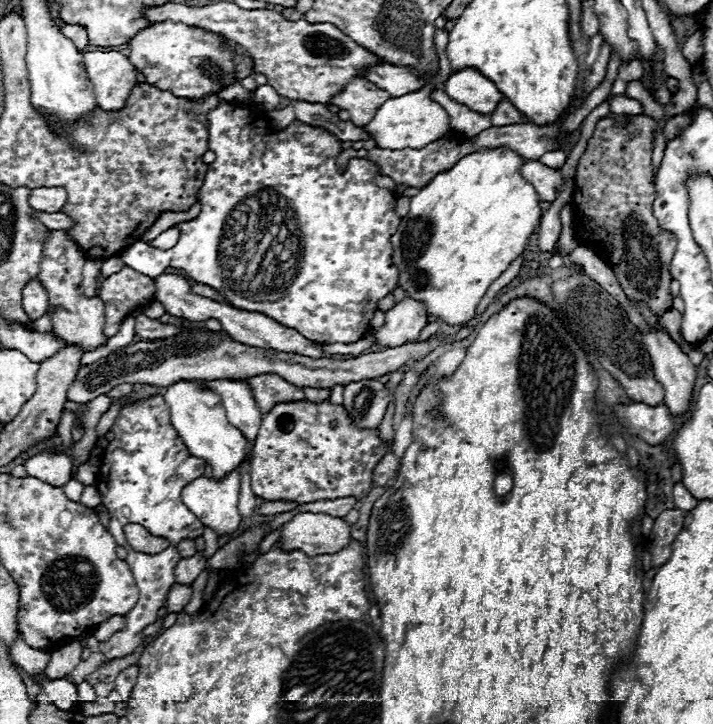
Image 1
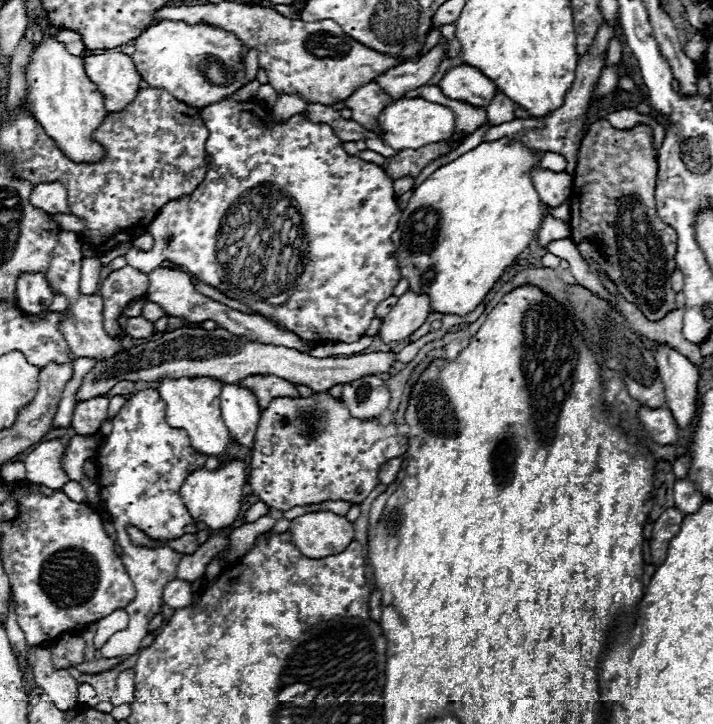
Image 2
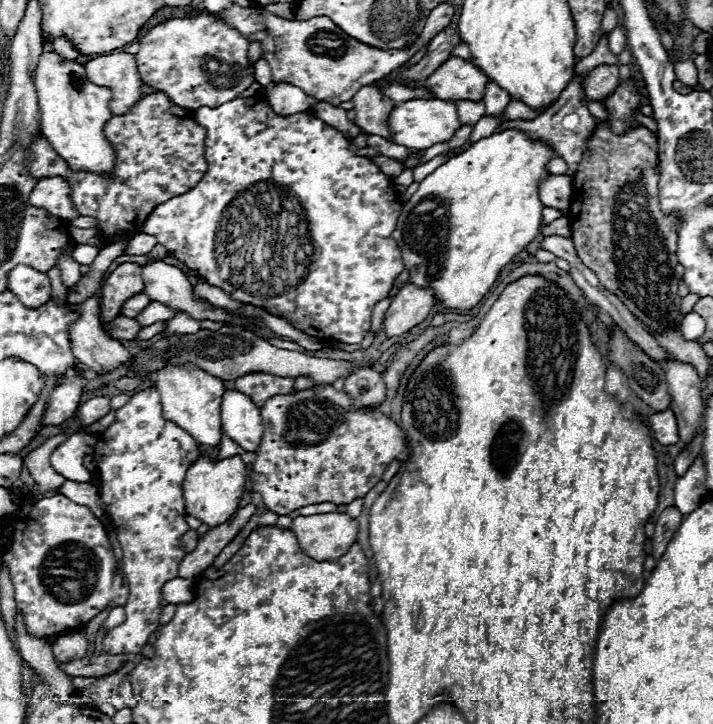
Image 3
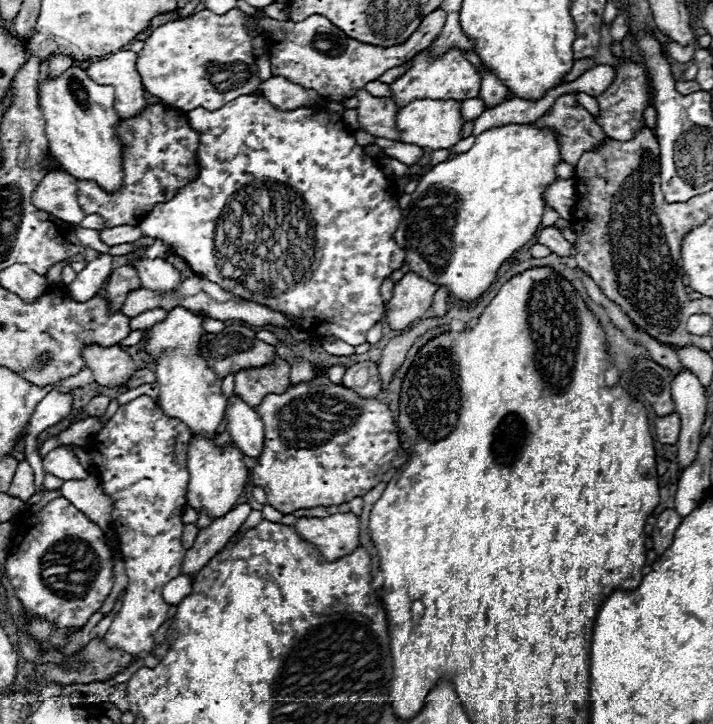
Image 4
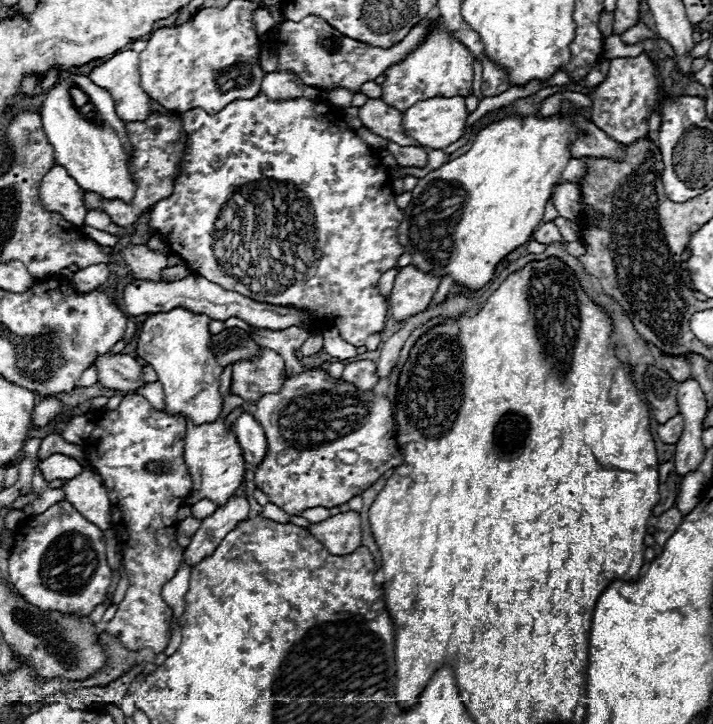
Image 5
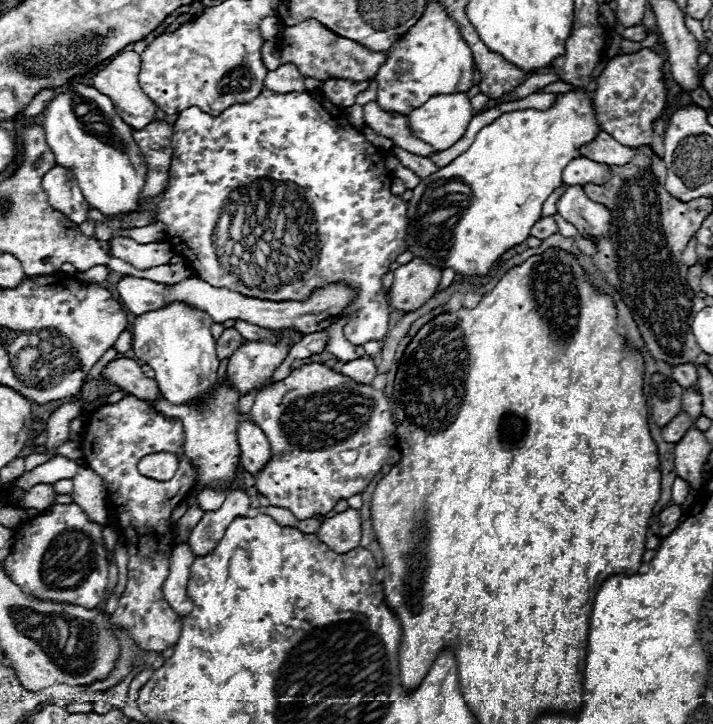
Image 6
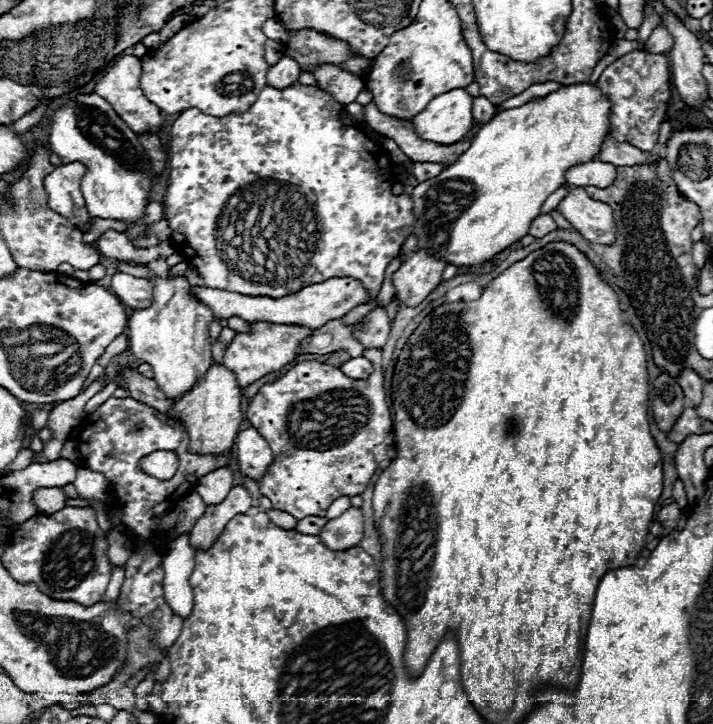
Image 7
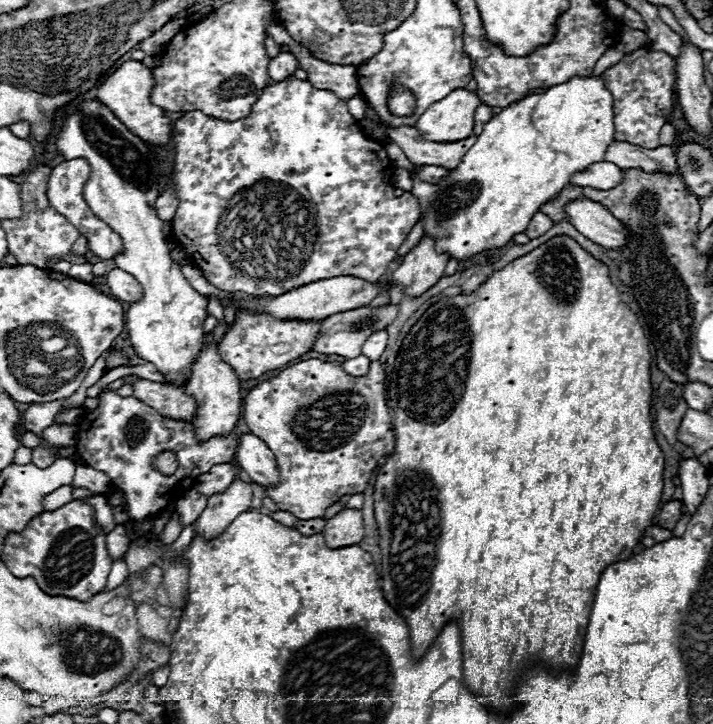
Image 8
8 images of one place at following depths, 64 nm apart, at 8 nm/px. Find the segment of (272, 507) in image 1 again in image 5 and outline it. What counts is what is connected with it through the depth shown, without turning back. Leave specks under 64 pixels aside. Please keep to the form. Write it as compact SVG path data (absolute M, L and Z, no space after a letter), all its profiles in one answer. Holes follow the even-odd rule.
M230 496L222 508L206 516L184 552L186 562L194 566L206 556L210 556L218 548L218 544L224 540L226 532L230 532L230 528L234 528L240 520L248 518L248 510L250 510L250 504L246 498Z

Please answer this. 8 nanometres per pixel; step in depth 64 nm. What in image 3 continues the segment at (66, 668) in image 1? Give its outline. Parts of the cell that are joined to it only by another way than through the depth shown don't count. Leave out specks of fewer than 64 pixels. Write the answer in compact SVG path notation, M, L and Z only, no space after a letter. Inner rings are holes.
M68 632L52 644L52 654L56 662L68 662L74 658L84 656L88 650L88 638L86 632Z

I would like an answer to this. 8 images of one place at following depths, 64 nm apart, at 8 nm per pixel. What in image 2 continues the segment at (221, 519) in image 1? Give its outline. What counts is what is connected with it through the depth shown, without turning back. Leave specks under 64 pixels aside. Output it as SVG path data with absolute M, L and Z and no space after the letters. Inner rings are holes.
M232 460L232 462L228 462L216 470L198 468L198 470L190 472L188 478L184 480L182 488L180 488L180 494L182 494L184 506L190 512L190 516L194 516L196 520L202 520L208 528L218 530L218 528L230 526L238 518L244 482L246 482L244 462Z

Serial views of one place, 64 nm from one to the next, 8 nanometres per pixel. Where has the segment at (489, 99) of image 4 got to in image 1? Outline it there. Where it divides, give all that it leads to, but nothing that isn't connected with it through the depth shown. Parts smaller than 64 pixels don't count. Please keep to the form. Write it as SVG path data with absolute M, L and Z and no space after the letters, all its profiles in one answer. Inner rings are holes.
M502 98L496 106L496 110L490 114L492 126L502 126L502 124L518 124L522 122L522 114L514 108L514 104L506 98Z

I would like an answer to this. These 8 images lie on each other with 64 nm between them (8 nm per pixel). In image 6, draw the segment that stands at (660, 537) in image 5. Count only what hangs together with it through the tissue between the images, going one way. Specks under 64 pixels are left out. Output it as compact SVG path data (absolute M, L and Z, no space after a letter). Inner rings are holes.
M672 504L672 506L668 506L668 508L664 508L664 510L660 512L660 522L662 522L662 526L666 526L668 530L674 530L674 528L678 526L680 518L682 518L682 508L676 506L676 504Z

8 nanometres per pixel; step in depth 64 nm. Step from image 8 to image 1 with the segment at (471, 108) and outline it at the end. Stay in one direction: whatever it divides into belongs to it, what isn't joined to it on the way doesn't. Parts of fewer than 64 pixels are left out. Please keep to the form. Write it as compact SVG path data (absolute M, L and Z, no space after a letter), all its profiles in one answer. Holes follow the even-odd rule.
M422 88L418 92L410 92L406 96L386 100L386 104L382 104L382 108L378 108L374 120L370 124L366 124L364 128L376 138L380 148L388 148L388 150L416 148L418 150L438 138L448 136L450 116L440 104L432 102L426 94L426 88Z

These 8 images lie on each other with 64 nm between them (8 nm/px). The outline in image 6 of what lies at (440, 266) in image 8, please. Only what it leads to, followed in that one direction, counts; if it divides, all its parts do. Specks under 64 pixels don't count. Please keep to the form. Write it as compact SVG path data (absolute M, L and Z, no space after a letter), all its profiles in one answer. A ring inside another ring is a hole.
M412 258L394 270L394 282L390 288L390 306L398 312L410 312L420 308L438 290L442 268L428 264L422 258Z

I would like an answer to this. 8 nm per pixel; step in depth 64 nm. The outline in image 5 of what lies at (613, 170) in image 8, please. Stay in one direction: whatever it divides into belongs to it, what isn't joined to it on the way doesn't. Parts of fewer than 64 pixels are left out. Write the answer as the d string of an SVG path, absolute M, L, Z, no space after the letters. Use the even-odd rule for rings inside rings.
M572 158L562 170L564 182L580 182L586 176L586 162L582 158Z

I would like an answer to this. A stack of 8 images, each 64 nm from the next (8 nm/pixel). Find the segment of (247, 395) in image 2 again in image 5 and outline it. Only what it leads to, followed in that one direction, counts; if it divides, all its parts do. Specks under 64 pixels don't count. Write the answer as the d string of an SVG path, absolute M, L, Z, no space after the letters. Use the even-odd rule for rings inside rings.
M244 412L236 422L234 422L234 434L238 438L238 444L244 454L244 462L258 466L268 450L268 442L264 436L262 426L256 422L256 418L250 412Z

